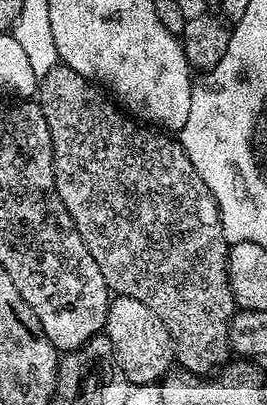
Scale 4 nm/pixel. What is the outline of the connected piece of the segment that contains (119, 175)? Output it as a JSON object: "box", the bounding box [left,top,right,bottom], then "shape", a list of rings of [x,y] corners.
{"box":[38,65,237,376],"shape":[[[63,65],[51,67],[39,80],[38,102],[42,109],[42,117],[46,117],[46,125],[50,129],[56,192],[62,205],[66,205],[82,241],[86,241],[86,249],[90,249],[90,257],[94,257],[94,261],[98,261],[98,269],[102,269],[102,277],[106,281],[109,292],[134,297],[134,301],[142,301],[142,305],[149,306],[169,331],[175,362],[177,364],[180,362],[179,366],[185,371],[191,371],[193,375],[211,376],[230,359],[228,323],[237,310],[236,298],[233,297],[232,289],[228,286],[228,249],[230,244],[224,236],[218,205],[214,201],[210,189],[202,181],[202,177],[198,177],[190,157],[184,152],[184,146],[171,134],[160,129],[153,129],[125,113],[97,84],[78,73],[74,73],[74,69]]]}

